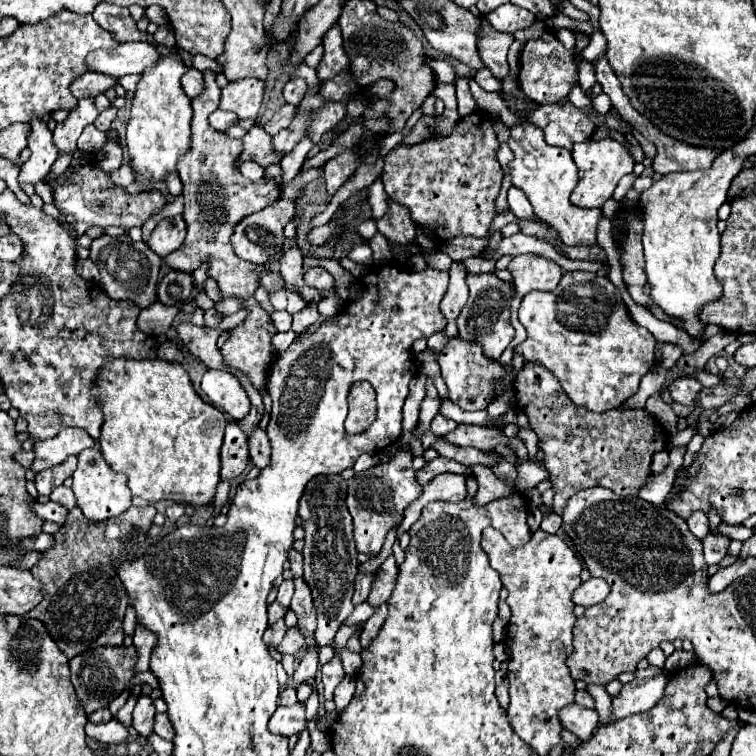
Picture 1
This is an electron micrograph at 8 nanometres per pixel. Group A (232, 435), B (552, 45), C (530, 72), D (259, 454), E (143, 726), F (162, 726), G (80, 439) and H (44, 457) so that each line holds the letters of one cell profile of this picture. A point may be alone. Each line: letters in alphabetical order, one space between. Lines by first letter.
A
B C
D
E
F
G H

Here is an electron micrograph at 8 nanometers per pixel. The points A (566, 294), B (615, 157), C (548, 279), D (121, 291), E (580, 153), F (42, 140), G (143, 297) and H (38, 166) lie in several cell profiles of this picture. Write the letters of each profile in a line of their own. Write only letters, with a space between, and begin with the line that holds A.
A
B E
C
D G
F H

